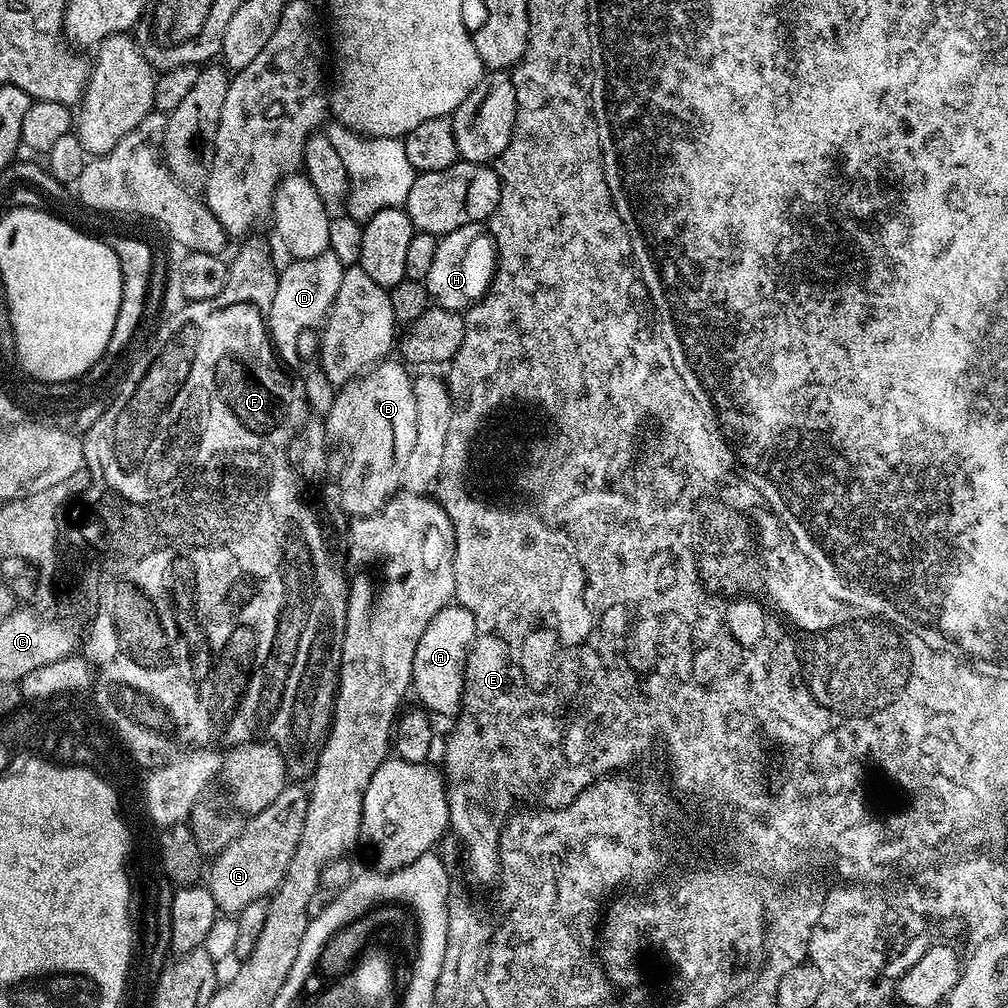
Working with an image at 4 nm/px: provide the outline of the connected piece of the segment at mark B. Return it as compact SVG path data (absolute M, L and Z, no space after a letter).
M392 359L381 360L349 381L327 405L327 435L337 436L348 451L338 499L352 518L381 512L388 499L401 491L404 471L410 462L410 453L414 451L414 438L418 438L418 406L414 402L413 377L408 376L409 369L399 359Z

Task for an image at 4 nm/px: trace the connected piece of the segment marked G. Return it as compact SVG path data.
M295 782L289 783L282 794L278 794L270 806L255 813L234 838L234 842L230 842L230 846L226 846L211 861L212 869L209 867L206 872L206 886L223 913L238 914L248 904L271 897L280 887L290 866L290 858L294 858L294 850L298 850L298 838L302 838L308 793L309 789L305 785L303 788Z

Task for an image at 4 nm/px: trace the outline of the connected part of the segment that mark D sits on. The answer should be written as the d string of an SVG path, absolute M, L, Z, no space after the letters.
M331 249L312 259L293 259L278 277L272 312L266 319L279 359L288 366L300 360L297 342L306 331L319 329L326 321L340 290L346 266Z

